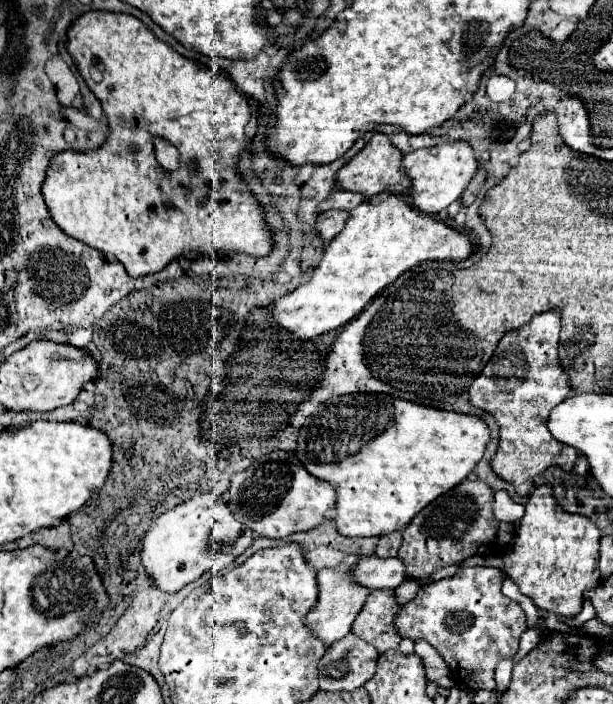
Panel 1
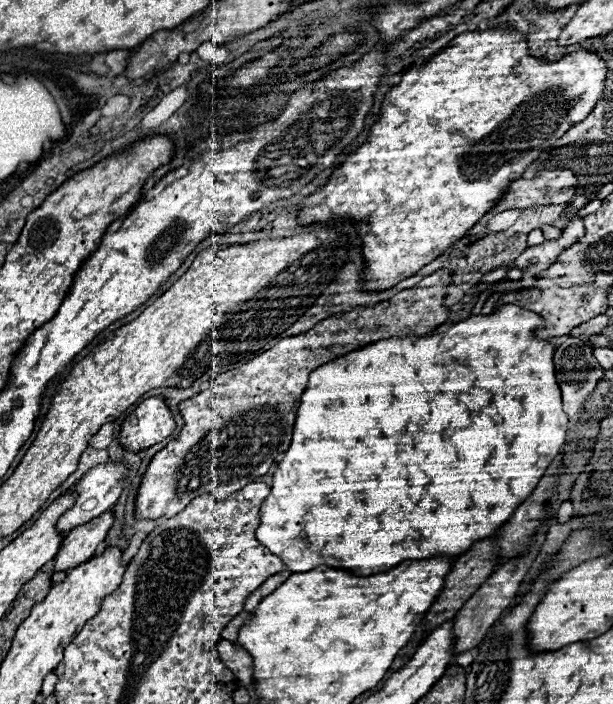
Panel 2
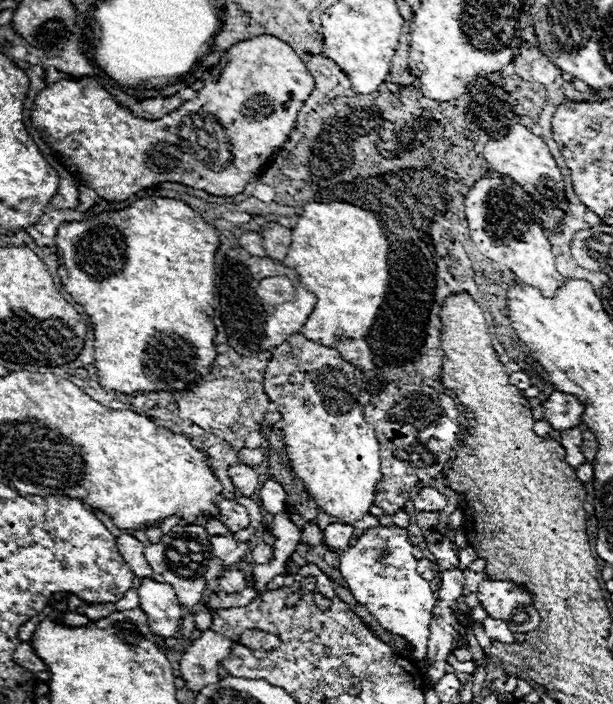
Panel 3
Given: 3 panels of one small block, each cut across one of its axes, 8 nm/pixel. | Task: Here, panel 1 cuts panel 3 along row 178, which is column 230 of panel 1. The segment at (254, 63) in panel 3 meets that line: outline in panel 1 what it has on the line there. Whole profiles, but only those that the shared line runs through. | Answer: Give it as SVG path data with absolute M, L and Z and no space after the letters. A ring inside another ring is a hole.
M90 10L82 16L78 16L68 32L68 54L72 56L80 76L84 78L86 86L90 88L90 92L100 100L102 110L108 118L108 136L104 140L104 144L98 150L90 150L90 152L78 152L78 150L62 150L58 154L54 154L54 158L50 158L50 166L46 170L46 180L42 182L42 196L46 202L46 208L50 210L50 218L56 222L56 226L66 232L68 236L104 252L104 254L112 254L116 260L120 260L126 268L126 272L134 278L138 276L146 276L152 272L162 270L164 266L168 266L172 260L176 258L196 258L196 256L212 256L212 258L222 258L222 254L230 254L230 252L246 252L250 256L266 256L272 250L272 240L270 240L270 230L266 228L266 222L262 218L262 208L258 206L256 198L250 194L248 186L244 180L240 180L240 176L236 174L236 158L240 156L240 152L246 148L244 142L244 126L250 120L250 106L246 102L246 96L242 92L238 92L238 88L234 86L234 82L230 78L226 78L225 74L216 74L216 70L201 68L196 62L180 56L176 50L172 50L166 42L158 40L138 18L130 16L130 14L118 14L118 12L106 12L106 10ZM90 68L98 68L102 72L102 82L94 82L90 76ZM152 138L164 138L168 140L172 146L178 148L180 152L180 162L178 162L178 170L176 172L166 172L156 160L155 147Z

